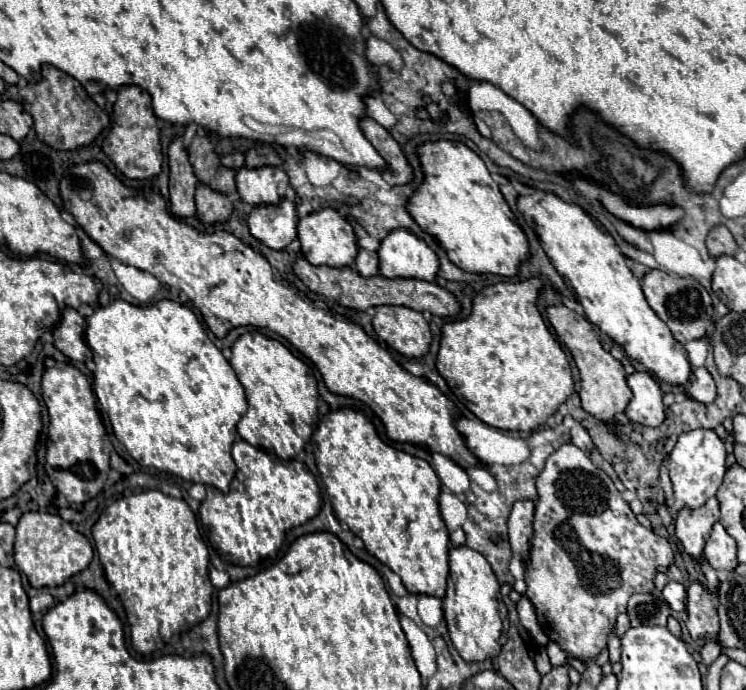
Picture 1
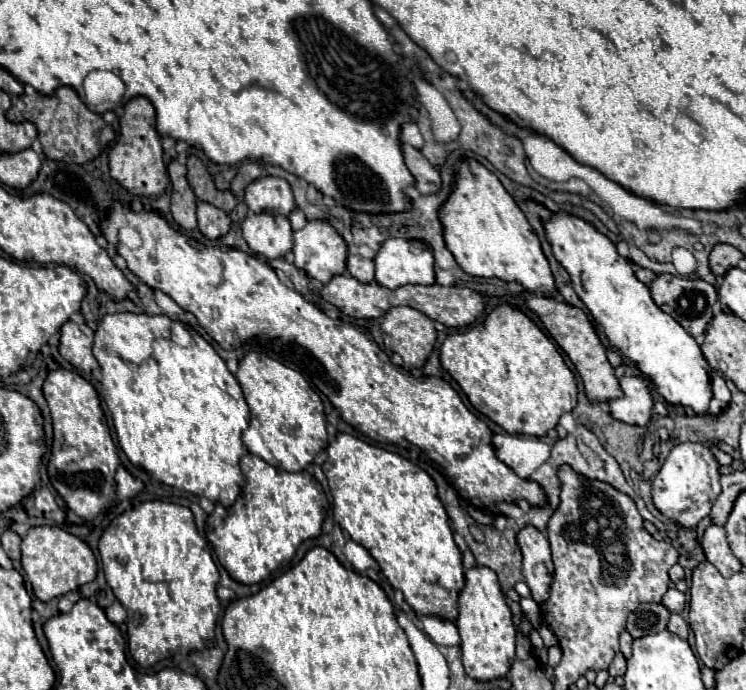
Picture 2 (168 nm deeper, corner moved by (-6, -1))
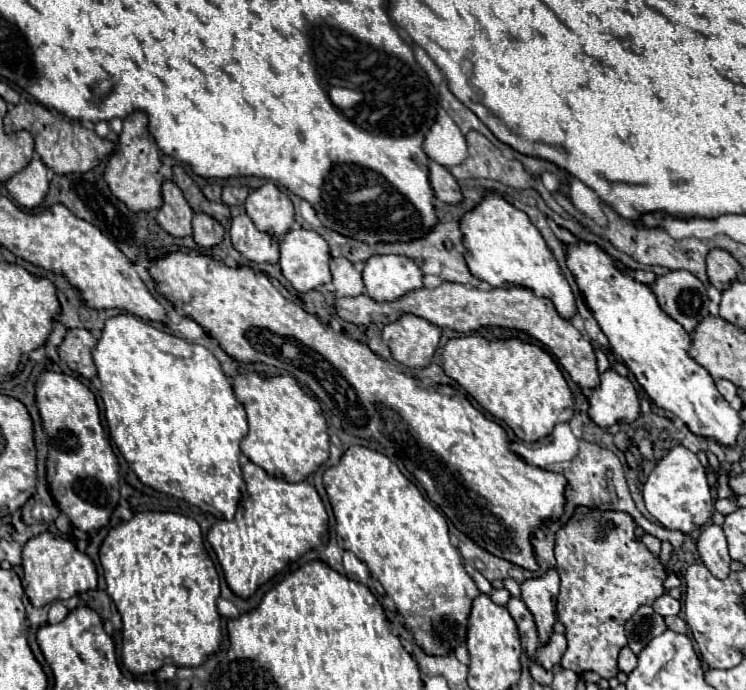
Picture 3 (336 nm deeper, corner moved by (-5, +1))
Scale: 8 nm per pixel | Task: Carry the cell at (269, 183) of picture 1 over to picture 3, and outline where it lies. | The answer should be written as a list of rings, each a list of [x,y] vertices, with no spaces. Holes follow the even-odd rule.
[[[272,182],[252,190],[244,202],[256,228],[274,236],[284,236],[294,224],[294,206],[290,198]]]

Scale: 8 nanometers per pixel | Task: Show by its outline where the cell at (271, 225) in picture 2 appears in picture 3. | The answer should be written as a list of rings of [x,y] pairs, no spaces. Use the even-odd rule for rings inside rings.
[[[240,214],[232,220],[230,238],[234,248],[252,262],[278,264],[278,238],[274,234],[262,232],[254,226],[248,214]]]

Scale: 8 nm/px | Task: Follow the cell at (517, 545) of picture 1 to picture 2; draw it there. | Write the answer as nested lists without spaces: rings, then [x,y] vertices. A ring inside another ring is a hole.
[[[527,526],[519,532],[519,546],[523,552],[523,576],[531,588],[531,598],[541,606],[549,598],[549,586],[553,582],[553,560],[545,534]]]

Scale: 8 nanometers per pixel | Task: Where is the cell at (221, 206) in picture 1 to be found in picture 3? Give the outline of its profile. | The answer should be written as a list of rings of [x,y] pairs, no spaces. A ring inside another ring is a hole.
[[[194,212],[194,220],[192,220],[192,228],[194,228],[194,240],[198,246],[210,248],[222,242],[224,238],[224,228],[218,220],[210,218],[208,214],[202,212]]]

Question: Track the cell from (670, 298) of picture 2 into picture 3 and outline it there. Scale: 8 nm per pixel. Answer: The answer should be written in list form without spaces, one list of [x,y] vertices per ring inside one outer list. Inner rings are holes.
[[[674,270],[658,276],[652,284],[652,292],[660,308],[674,318],[688,334],[694,334],[698,322],[708,316],[710,298],[706,286],[686,270]]]

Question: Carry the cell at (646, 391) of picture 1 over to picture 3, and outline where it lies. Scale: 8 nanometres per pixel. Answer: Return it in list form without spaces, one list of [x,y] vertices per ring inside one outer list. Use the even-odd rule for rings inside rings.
[[[616,370],[600,374],[600,386],[592,390],[588,416],[598,426],[612,426],[618,422],[630,424],[640,416],[640,398],[634,384]]]

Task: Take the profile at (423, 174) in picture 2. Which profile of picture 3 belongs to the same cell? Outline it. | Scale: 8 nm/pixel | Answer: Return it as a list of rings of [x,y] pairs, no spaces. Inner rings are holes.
[[[430,160],[428,172],[430,172],[430,186],[432,186],[432,190],[434,190],[434,196],[436,196],[440,202],[456,204],[456,202],[462,200],[460,188],[458,188],[454,176],[452,176],[444,166],[438,166],[434,160]]]

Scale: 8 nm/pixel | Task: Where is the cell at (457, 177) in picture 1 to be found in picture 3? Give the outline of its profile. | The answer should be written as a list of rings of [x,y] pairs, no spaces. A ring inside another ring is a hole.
[[[484,194],[482,200],[462,216],[462,236],[466,246],[466,264],[476,278],[486,280],[494,288],[506,284],[530,288],[536,296],[550,298],[560,316],[572,318],[576,314],[574,294],[538,228],[524,212],[514,208],[502,196]]]

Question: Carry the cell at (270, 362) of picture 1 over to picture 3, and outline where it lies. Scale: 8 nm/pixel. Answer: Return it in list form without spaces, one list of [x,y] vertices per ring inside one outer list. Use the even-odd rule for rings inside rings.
[[[252,370],[234,376],[232,386],[248,416],[248,434],[240,446],[254,464],[272,476],[300,482],[328,460],[330,440],[322,408],[316,398],[300,388],[296,378],[288,374],[266,376]]]

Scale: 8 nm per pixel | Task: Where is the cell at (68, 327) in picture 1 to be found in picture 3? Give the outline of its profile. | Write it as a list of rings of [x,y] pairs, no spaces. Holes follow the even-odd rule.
[[[72,328],[66,332],[62,344],[58,346],[58,354],[76,374],[84,378],[94,378],[96,366],[90,354],[94,344],[96,338],[86,328]]]

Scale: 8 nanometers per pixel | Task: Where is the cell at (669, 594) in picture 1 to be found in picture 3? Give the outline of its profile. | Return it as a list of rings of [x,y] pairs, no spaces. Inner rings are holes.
[[[662,594],[660,598],[654,600],[652,608],[662,614],[662,616],[668,616],[668,614],[678,614],[680,612],[680,602],[676,598],[672,598],[670,594]]]

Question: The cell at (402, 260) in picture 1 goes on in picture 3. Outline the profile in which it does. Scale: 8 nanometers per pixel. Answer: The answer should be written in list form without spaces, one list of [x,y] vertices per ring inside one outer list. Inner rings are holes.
[[[376,254],[372,256],[364,270],[366,294],[378,302],[398,300],[410,290],[422,288],[422,270],[412,258],[400,254]]]

